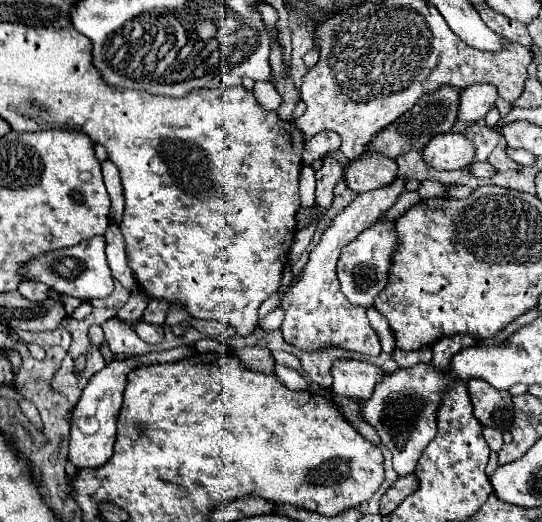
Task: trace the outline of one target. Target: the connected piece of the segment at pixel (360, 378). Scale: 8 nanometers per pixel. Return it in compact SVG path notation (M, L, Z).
M337 360L331 368L335 388L333 392L339 396L349 396L357 400L369 400L373 388L381 382L385 374L379 366L359 360Z

